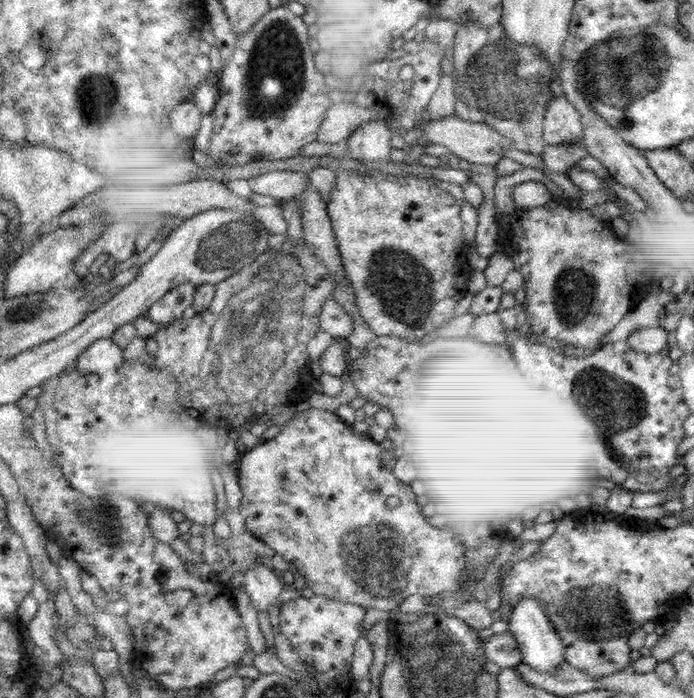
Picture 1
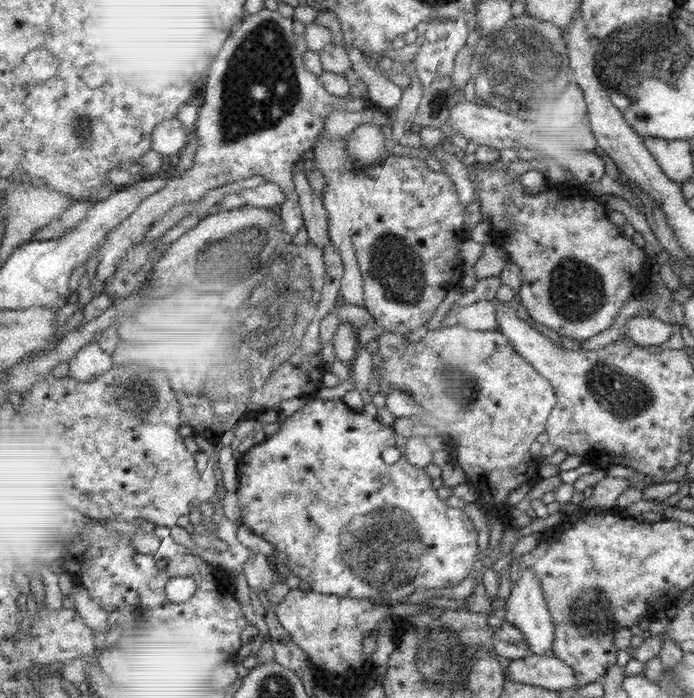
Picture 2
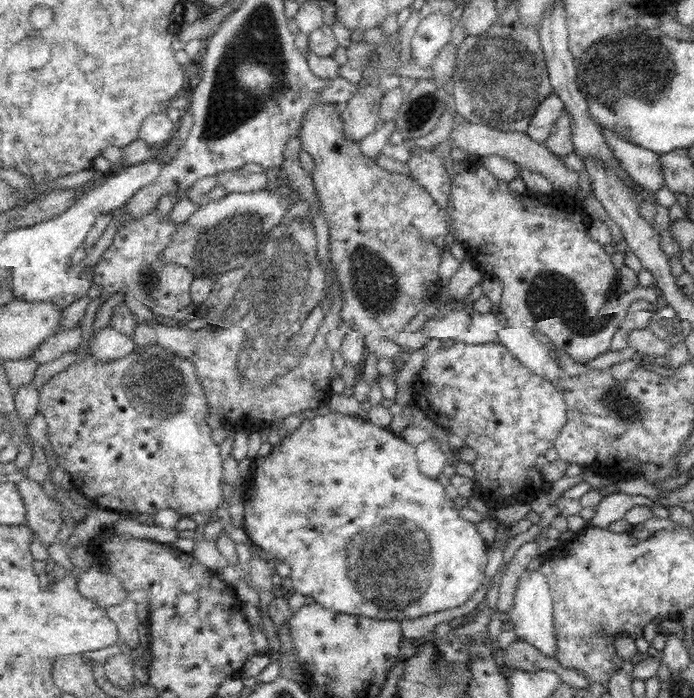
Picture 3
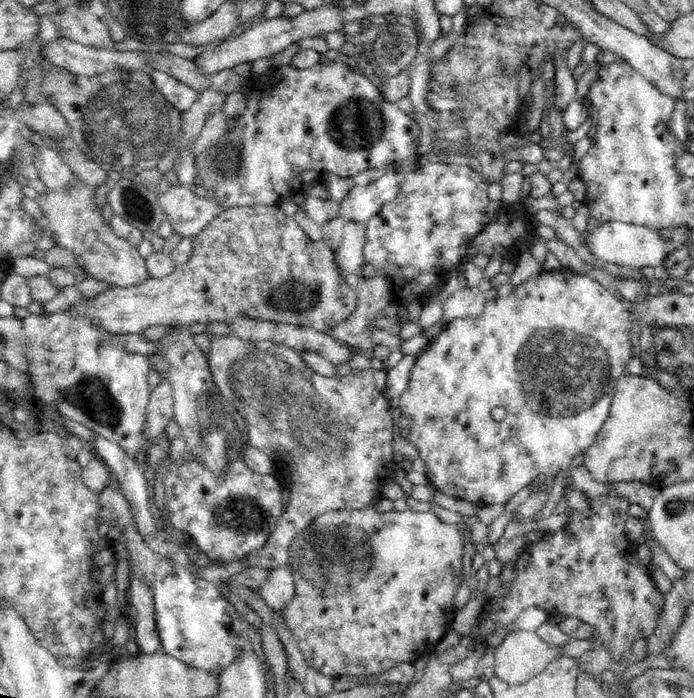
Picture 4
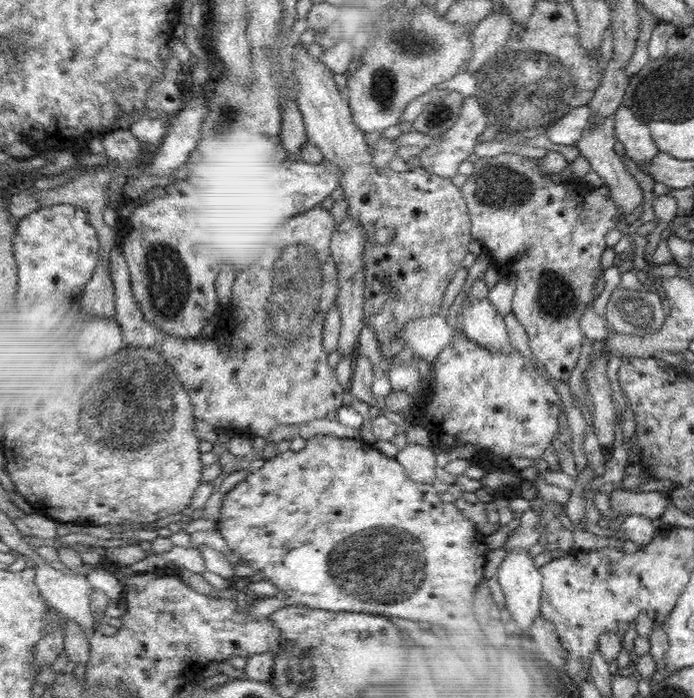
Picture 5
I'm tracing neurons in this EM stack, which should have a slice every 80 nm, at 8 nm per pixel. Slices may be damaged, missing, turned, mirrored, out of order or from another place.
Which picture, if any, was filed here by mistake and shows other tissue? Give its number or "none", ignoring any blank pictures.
none

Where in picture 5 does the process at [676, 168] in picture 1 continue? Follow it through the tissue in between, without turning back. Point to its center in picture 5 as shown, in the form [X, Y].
[632, 131]

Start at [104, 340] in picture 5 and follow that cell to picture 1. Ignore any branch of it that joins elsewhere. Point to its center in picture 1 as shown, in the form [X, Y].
[104, 355]

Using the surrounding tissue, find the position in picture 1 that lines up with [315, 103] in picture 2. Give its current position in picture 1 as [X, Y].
[323, 98]

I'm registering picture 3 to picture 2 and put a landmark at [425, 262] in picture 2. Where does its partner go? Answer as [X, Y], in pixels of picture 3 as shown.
[404, 274]

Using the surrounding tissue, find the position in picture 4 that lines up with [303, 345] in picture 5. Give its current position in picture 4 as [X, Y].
[320, 393]

